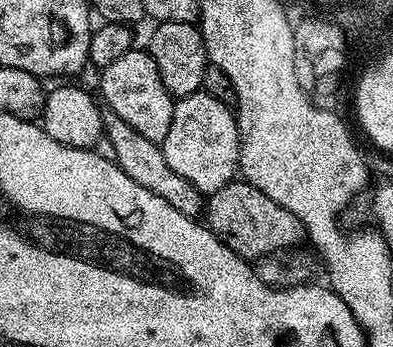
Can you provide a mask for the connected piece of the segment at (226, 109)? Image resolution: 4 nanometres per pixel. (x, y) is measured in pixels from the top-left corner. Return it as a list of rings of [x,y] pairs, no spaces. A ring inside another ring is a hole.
[[[206,91],[195,92],[179,97],[173,103],[170,130],[162,141],[164,161],[182,174],[190,186],[202,194],[211,194],[222,190],[222,186],[237,179],[240,166],[240,125],[229,105],[218,102]]]

